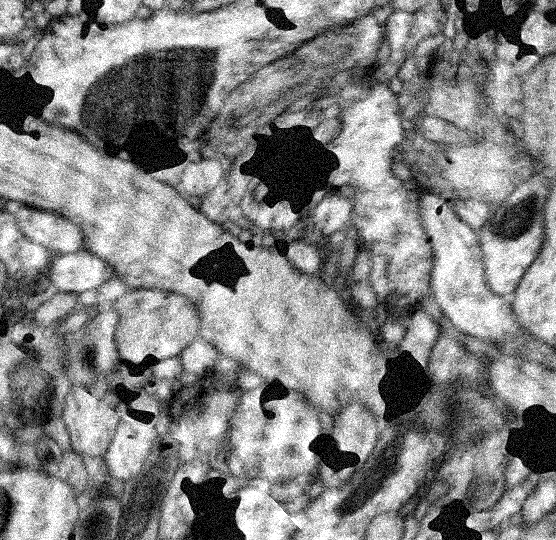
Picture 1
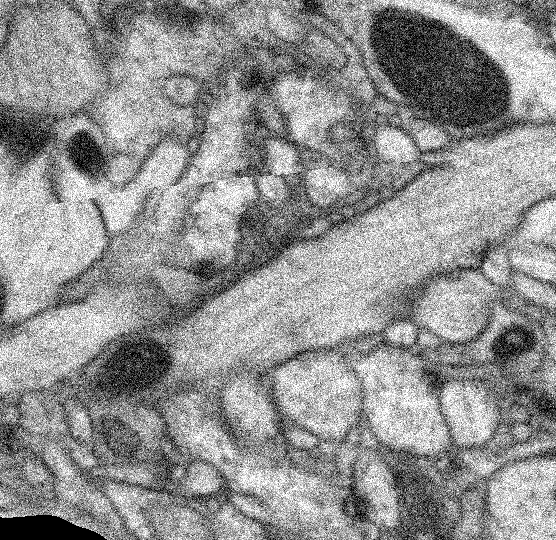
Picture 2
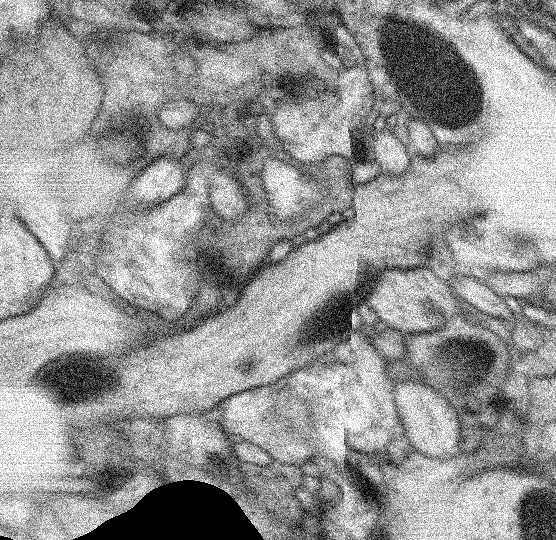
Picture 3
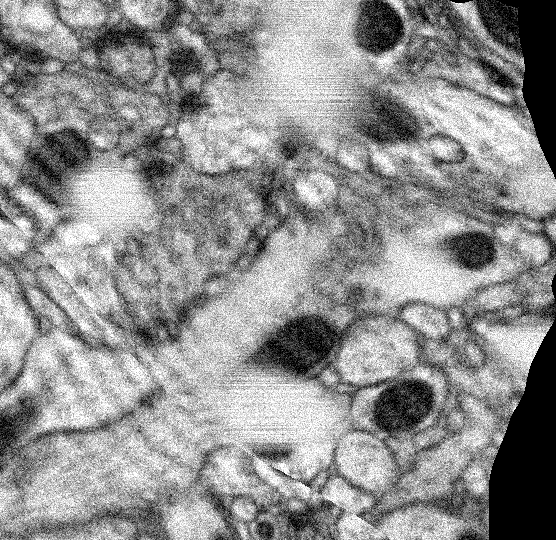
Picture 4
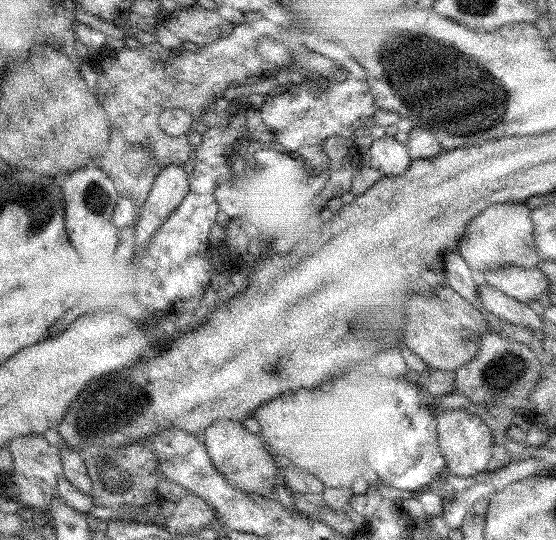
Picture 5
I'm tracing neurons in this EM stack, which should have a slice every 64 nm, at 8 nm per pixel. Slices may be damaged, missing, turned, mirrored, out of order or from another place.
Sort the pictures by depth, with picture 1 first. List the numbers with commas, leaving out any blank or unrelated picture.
1, 2, 5, 3, 4

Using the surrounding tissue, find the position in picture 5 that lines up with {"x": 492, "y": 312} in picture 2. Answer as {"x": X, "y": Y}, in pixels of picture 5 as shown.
{"x": 478, "y": 336}

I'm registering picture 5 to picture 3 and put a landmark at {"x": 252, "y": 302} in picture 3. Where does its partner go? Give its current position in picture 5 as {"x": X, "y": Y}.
{"x": 266, "y": 290}

